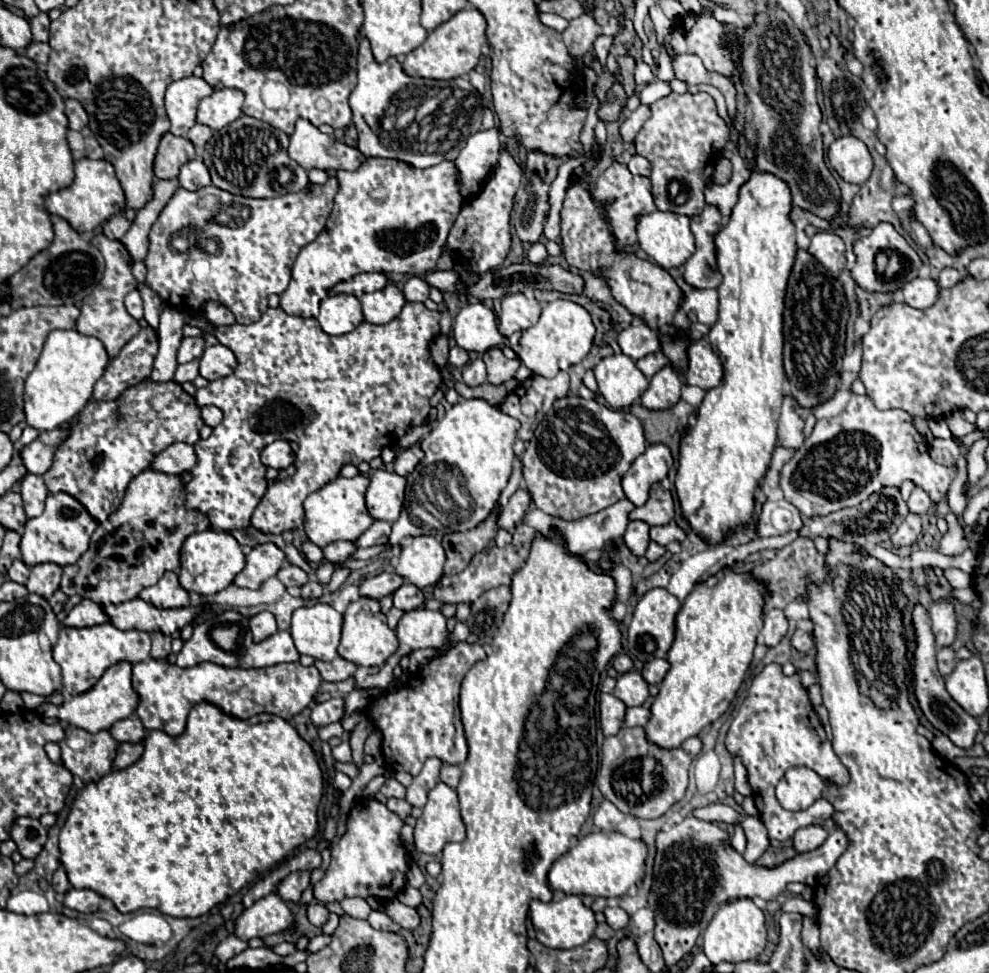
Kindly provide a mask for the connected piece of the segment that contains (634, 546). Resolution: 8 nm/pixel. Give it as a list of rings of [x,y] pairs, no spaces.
[[[629,522],[623,540],[627,544],[627,548],[635,554],[635,556],[645,556],[647,544],[649,544],[649,526],[645,522]]]

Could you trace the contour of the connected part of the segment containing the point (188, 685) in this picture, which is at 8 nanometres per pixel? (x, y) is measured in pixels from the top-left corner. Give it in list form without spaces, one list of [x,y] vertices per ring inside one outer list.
[[[149,658],[147,662],[133,664],[131,682],[139,698],[135,714],[143,722],[145,730],[161,730],[175,738],[185,730],[189,710],[201,702],[209,702],[239,720],[247,720],[263,712],[291,720],[311,704],[321,684],[321,676],[315,666],[305,668],[299,662],[243,670],[225,668],[211,662],[203,662],[193,668],[179,668],[165,658]]]

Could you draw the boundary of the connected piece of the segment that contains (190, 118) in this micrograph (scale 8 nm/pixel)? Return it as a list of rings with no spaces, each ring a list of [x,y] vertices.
[[[183,78],[173,82],[165,94],[165,108],[171,120],[171,134],[185,136],[195,124],[195,112],[199,102],[213,94],[213,88],[203,78]]]

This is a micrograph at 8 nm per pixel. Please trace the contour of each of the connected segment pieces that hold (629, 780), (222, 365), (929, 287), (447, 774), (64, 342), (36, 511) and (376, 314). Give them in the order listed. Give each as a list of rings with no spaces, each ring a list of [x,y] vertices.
[[[623,726],[615,736],[605,738],[601,768],[597,772],[597,786],[601,794],[623,814],[647,820],[661,818],[667,810],[673,808],[673,804],[677,804],[685,796],[687,772],[701,748],[701,738],[693,736],[687,738],[681,746],[667,750],[653,744],[643,728]]]
[[[213,344],[213,346],[207,346],[201,356],[199,374],[209,382],[213,382],[217,378],[225,378],[233,374],[235,368],[237,368],[235,354],[223,344]]]
[[[915,278],[911,282],[907,282],[903,286],[903,296],[905,296],[905,302],[911,306],[911,308],[919,308],[919,310],[925,310],[929,306],[933,306],[933,302],[937,302],[937,294],[939,294],[939,286],[933,278]]]
[[[443,764],[441,782],[445,782],[451,788],[457,788],[459,780],[461,780],[461,768],[459,766],[451,766],[451,764]]]
[[[53,330],[43,346],[35,370],[25,380],[27,424],[43,432],[53,430],[77,416],[81,406],[91,400],[93,386],[103,376],[107,360],[109,356],[97,338],[79,334],[77,330]]]
[[[27,474],[21,482],[21,496],[23,496],[23,508],[25,508],[25,514],[29,518],[35,518],[43,512],[43,506],[45,506],[45,498],[49,494],[45,482],[41,476],[37,474]]]
[[[395,284],[385,286],[385,290],[377,290],[361,296],[363,316],[369,324],[387,324],[391,322],[401,308],[405,306],[405,298]]]

